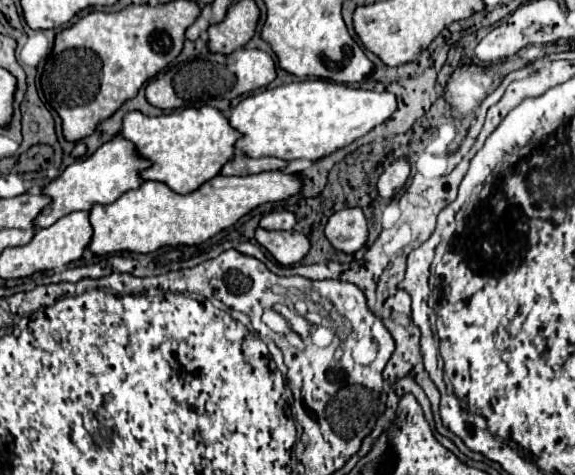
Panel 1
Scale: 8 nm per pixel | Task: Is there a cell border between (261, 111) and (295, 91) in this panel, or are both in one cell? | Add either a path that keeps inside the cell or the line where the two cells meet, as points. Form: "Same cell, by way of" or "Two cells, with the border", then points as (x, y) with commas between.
Same cell, by way of (278, 95)

